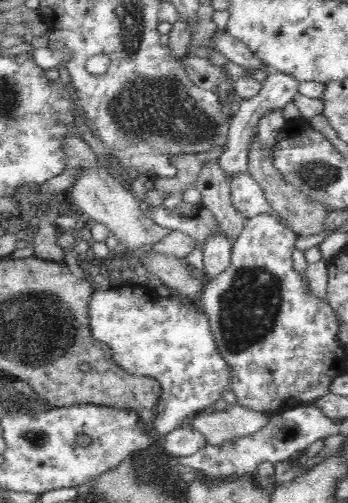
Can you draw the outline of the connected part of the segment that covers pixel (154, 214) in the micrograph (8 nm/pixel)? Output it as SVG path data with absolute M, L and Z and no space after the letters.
M184 201L174 208L167 208L163 203L155 207L148 205L149 216L159 226L180 230L191 237L193 248L187 259L195 268L203 268L207 243L211 239L227 239L231 243L235 240L235 234L226 232L222 221L204 205L190 205Z

